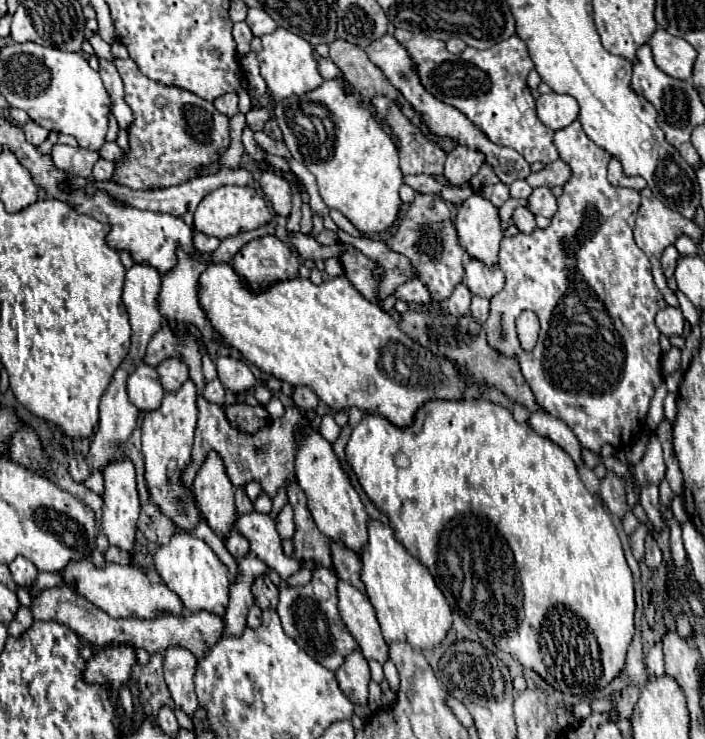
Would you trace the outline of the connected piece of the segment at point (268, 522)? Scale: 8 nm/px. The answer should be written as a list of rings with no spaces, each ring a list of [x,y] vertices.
[[[255,511],[249,515],[241,515],[235,521],[235,529],[241,531],[249,539],[251,551],[261,561],[265,561],[269,569],[277,571],[281,575],[281,579],[289,579],[299,569],[299,563],[289,559],[283,553],[279,533],[269,515],[255,513]]]

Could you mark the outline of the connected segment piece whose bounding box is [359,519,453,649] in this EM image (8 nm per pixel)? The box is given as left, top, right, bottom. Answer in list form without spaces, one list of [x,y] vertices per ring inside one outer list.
[[[369,519],[367,533],[367,545],[359,551],[361,581],[365,585],[365,595],[377,613],[385,641],[409,641],[415,649],[437,647],[445,639],[453,621],[451,607],[447,605],[443,593],[429,571],[397,541],[391,527]]]

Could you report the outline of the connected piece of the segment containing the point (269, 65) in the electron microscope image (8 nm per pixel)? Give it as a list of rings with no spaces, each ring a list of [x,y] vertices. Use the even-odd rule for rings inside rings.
[[[279,27],[277,31],[263,35],[261,43],[263,43],[263,49],[257,55],[261,65],[261,75],[267,81],[267,87],[271,89],[277,101],[289,95],[303,95],[323,83],[323,77],[319,77],[319,67],[313,55],[313,47],[303,37]]]

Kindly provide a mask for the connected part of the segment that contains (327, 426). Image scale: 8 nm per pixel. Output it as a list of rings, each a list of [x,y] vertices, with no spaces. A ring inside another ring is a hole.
[[[325,415],[323,417],[323,423],[321,423],[321,427],[319,427],[319,433],[329,441],[329,443],[333,443],[337,437],[339,437],[339,427],[337,427],[337,423],[333,421],[333,417],[331,415]]]

